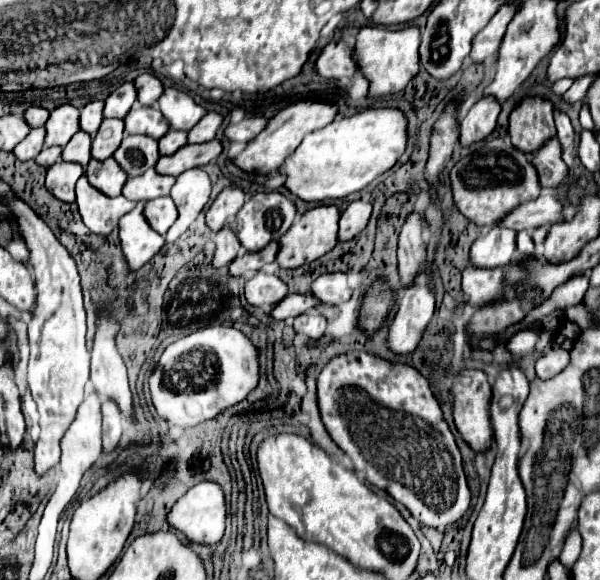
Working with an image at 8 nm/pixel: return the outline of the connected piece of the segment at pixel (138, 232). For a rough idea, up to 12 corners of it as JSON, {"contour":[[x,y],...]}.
{"contour":[[142,207],[120,219],[130,271],[146,265],[164,237],[146,223]]}

